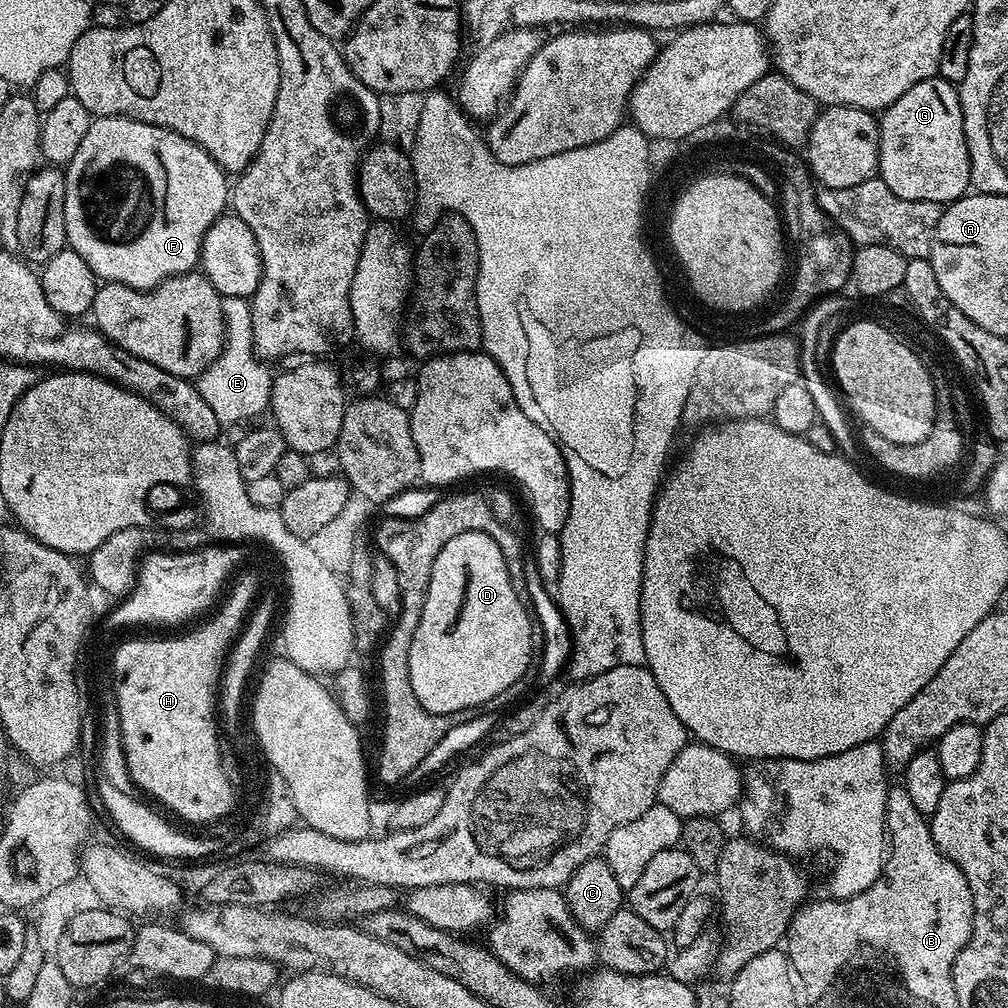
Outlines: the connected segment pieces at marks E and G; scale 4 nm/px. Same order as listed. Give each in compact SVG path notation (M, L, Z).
M225 296L222 298L224 316L224 346L218 358L197 377L196 385L206 404L214 411L214 416L218 418L222 426L236 424L248 420L258 415L263 409L269 407L272 396L272 372L263 361L257 359L253 350L253 320L252 305L249 299L234 298Z
M939 74L926 78L922 82L918 82L918 86L910 86L910 90L906 90L906 94L902 94L902 98L898 98L888 108L883 109L879 113L878 119L880 121L880 167L878 176L879 179L886 182L886 186L890 186L890 190L894 190L894 194L898 194L898 198L938 202L941 206L947 206L969 191L972 182L970 178L970 150L966 144L966 130L962 120L962 102L957 85L951 84L948 80L943 80Z

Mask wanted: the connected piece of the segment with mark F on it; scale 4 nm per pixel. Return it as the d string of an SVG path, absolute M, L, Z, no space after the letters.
M129 116L95 117L90 130L86 130L86 138L82 138L82 146L78 146L78 154L74 154L74 158L66 165L64 181L66 182L64 217L66 218L67 247L82 254L86 266L90 266L97 281L125 284L128 288L137 288L140 292L158 286L172 276L181 276L184 272L193 271L200 263L200 247L206 230L210 230L213 222L225 215L230 204L229 177L224 169L218 166L218 162L214 162L214 158L210 158L210 154L206 154L206 150L202 150L202 146L198 146L190 138L182 138L182 134L178 134L174 130L147 124L141 120L132 120Z

